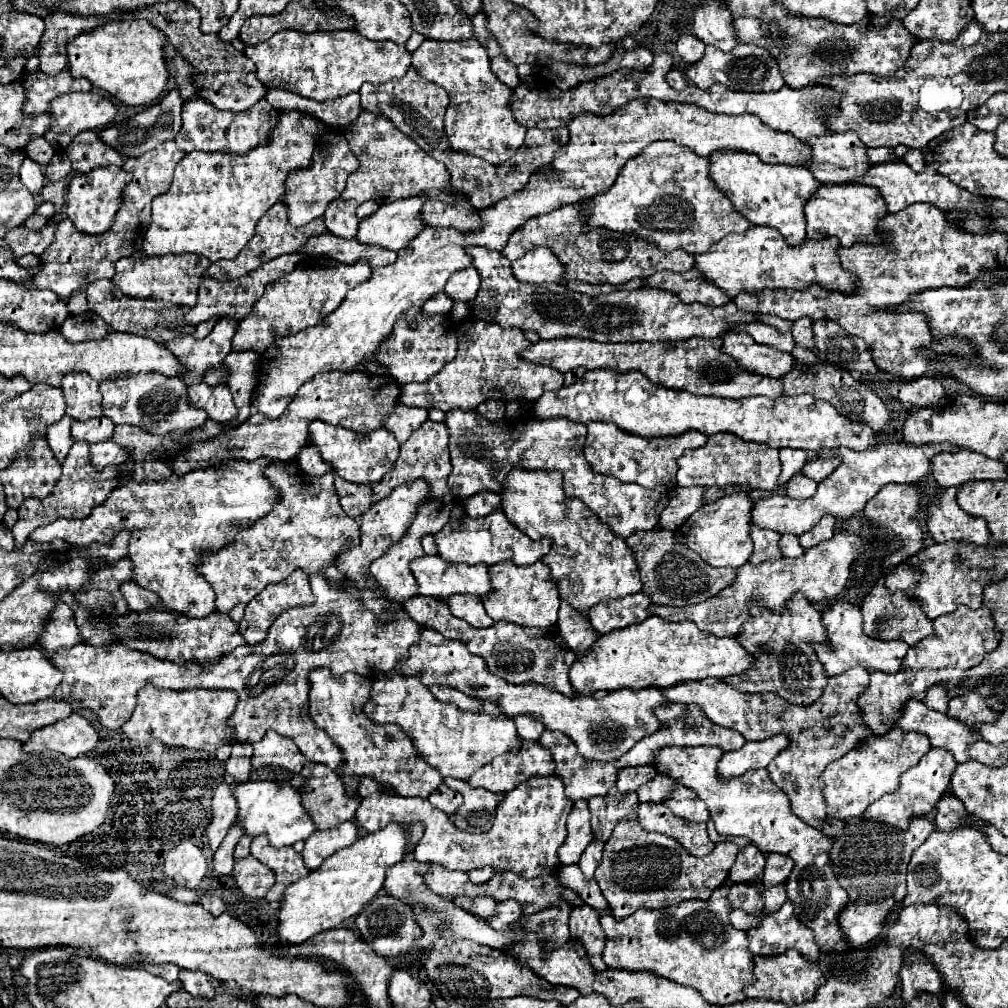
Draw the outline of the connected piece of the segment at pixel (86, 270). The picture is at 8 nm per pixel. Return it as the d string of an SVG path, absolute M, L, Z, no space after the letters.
M170 140L170 142L160 144L154 150L146 152L140 158L132 158L128 170L132 172L134 178L124 190L124 202L116 214L114 226L104 234L90 236L90 234L82 234L82 232L74 230L74 224L70 220L58 222L56 232L54 232L54 242L38 256L40 270L28 268L28 274L32 278L32 282L28 286L30 288L48 288L60 300L66 302L76 292L84 292L86 286L96 280L100 280L100 278L110 280L116 260L120 260L124 256L132 256L142 250L144 234L150 226L150 214L152 214L150 204L156 196L164 194L170 188L174 168L184 156L186 154L182 150L178 150L176 144Z

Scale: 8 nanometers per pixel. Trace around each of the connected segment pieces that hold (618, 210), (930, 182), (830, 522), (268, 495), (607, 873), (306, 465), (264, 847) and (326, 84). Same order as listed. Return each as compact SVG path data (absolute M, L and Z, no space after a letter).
M652 142L640 156L628 160L614 186L584 206L582 218L588 228L636 234L654 242L664 254L678 248L690 254L708 250L726 234L746 232L752 226L708 178L708 158L698 158L674 142Z
M904 160L872 164L856 182L878 188L882 198L886 200L886 208L890 214L900 212L916 202L930 202L932 206L938 206L940 210L976 210L978 214L988 212L986 198L980 198L980 196L974 196L974 194L960 190L954 182L950 182L942 174L936 174L936 170L932 170L932 168L924 168L922 172L914 172Z
M826 516L822 522L818 522L812 530L808 530L808 534L802 534L800 536L800 544L804 548L812 548L816 544L820 544L822 540L828 540L830 536L834 536L834 522L836 518L832 516Z
M258 458L256 462L226 462L216 468L192 470L184 476L174 474L172 478L168 478L168 482L132 482L132 480L128 480L108 496L108 502L104 502L104 506L98 506L96 510L92 510L92 514L88 518L84 518L84 520L60 518L48 526L36 528L32 532L32 540L52 542L52 540L60 538L68 544L80 544L80 546L88 546L92 542L110 544L116 538L116 534L126 530L132 534L130 546L128 546L128 558L134 564L132 580L138 586L156 592L162 598L166 608L168 608L168 598L170 598L172 612L186 614L192 618L208 616L210 612L214 612L214 594L212 594L212 586L208 586L208 582L204 582L204 578L200 578L200 574L196 574L196 562L200 556L200 548L208 546L208 548L218 550L218 546L222 546L226 540L234 538L236 532L250 526L252 522L262 518L262 514L272 510L272 506L276 506L276 500L278 500L276 488L268 482L268 478L262 476L262 472L266 466L278 466L282 463L281 460Z
M628 814L626 818L622 818L616 824L610 840L606 842L604 858L602 858L602 864L594 872L594 878L596 878L604 898L610 904L612 916L616 920L624 920L640 908L666 908L672 904L680 904L684 900L706 900L718 886L722 886L726 882L728 872L736 860L736 854L738 854L738 848L732 842L718 842L716 848L708 856L696 858L696 856L688 854L688 850L678 840L664 836L664 834L646 832L638 824L634 814Z
M306 446L300 454L298 454L298 464L300 468L310 474L310 476L320 476L320 474L326 474L330 472L328 470L328 464L320 458L320 454L316 454L316 448L314 446Z
M264 834L260 838L252 840L252 856L276 874L276 884L266 894L268 902L278 902L282 898L284 890L292 882L308 876L308 872L310 872L304 866L302 856L292 846L286 846L286 848L268 846L268 840L264 838Z
M284 30L262 44L246 46L244 54L256 64L256 76L260 82L264 82L266 88L282 88L316 102L358 92L364 82L382 84L394 78L402 78L410 68L410 54L404 46L396 46L394 42L372 42L356 34L356 30L316 34Z

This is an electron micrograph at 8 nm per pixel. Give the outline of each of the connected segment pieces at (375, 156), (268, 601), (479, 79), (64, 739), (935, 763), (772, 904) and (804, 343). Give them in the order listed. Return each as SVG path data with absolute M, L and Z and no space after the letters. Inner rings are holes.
M362 110L358 120L344 128L344 136L348 136L348 144L356 154L360 168L348 176L344 194L336 198L336 202L330 202L324 214L324 224L334 236L348 240L356 238L359 226L356 208L366 200L380 200L382 205L411 197L414 192L450 190L448 170L444 170L444 164L428 156L416 142L404 138L404 134L400 134L392 122L386 122L384 116L374 116L372 112Z
M300 570L294 572L284 582L266 586L248 606L244 618L240 620L240 634L244 636L246 644L264 642L270 624L286 610L294 606L308 606L314 604L310 580Z
M476 38L460 42L424 40L412 54L412 66L420 72L420 76L424 76L424 80L436 82L448 92L450 106L445 113L444 128L454 150L480 156L490 164L502 164L524 144L526 128L516 122L508 106L512 90L492 74L488 54Z
M72 712L50 726L34 730L32 736L22 744L22 750L26 754L52 750L68 758L76 758L88 754L98 744L98 740L96 728L82 714Z
M930 748L924 754L924 758L918 762L918 766L914 766L912 770L908 770L904 774L900 790L896 790L896 794L886 794L878 802L874 802L874 806L868 806L868 810L864 812L864 818L876 818L882 822L890 822L892 826L896 826L900 830L906 830L906 824L912 818L928 816L934 810L938 800L948 790L954 770L956 770L956 760L954 760L952 752L940 750L940 748Z
M784 884L762 888L760 894L762 894L764 906L768 906L768 910L776 910L776 908L780 908L782 902L786 902L786 898L784 898Z
M798 318L792 322L792 334L798 346L806 348L806 350L816 350L816 342L814 342L814 332L812 332L812 318Z

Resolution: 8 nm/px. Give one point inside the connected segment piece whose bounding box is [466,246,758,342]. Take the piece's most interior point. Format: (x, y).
(553, 311)

